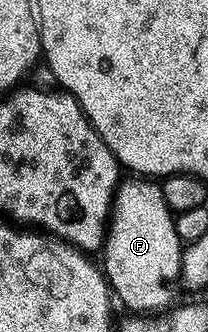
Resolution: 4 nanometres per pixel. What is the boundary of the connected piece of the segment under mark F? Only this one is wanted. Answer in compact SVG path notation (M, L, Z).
M150 178L130 179L134 180L123 179L114 192L114 203L110 206L110 222L106 230L106 242L104 245L106 257L100 260L100 267L106 277L106 283L110 285L111 293L116 297L117 303L119 300L124 307L130 308L126 310L134 314L162 314L175 303L174 295L177 294L178 288L180 289L180 281L182 278L182 250L184 245L180 237L176 234L176 226L174 225L175 213L171 212L168 202L164 202L161 183L155 182Z

